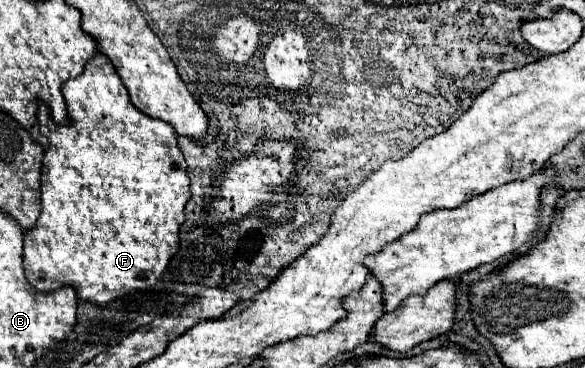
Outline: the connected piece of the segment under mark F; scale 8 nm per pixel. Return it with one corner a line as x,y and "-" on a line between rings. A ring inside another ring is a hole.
96,54
94,58
90,58
84,66
84,72
68,82
64,82
62,86
62,94
66,100
66,108
68,108
68,120
72,122
68,124
56,124
50,118
50,110
46,104
40,104
38,108
38,120
40,120
40,132
48,138
48,148
44,150
44,160
42,160
42,176
40,176
40,216
36,220
36,226
24,232
24,268
26,268
26,278
28,282
40,290
40,292
52,292
64,286
72,286
78,292
80,300
88,300
88,302
96,302
96,304
106,304
108,300
116,300
116,296
128,296
128,292
134,292
134,288
150,288
154,286
160,276
166,272
170,258
178,252
178,232
180,226
184,222
184,206
190,200
190,180
186,176
186,162
184,156
178,148
176,142
176,132
172,130
170,124
150,118
146,114
142,114
138,108
134,108
134,104
130,102
128,90
122,84
116,68
112,66
112,62
104,56
104,54

